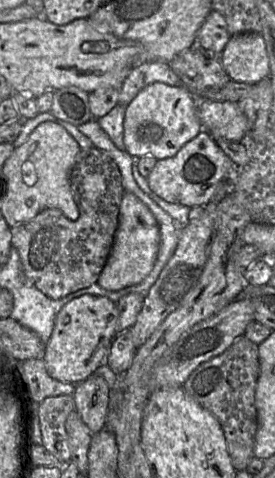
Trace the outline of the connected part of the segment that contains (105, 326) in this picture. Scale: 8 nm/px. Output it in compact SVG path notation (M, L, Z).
M83 295L58 312L54 329L42 355L49 375L61 382L79 384L104 364L117 335L117 304L104 296Z

